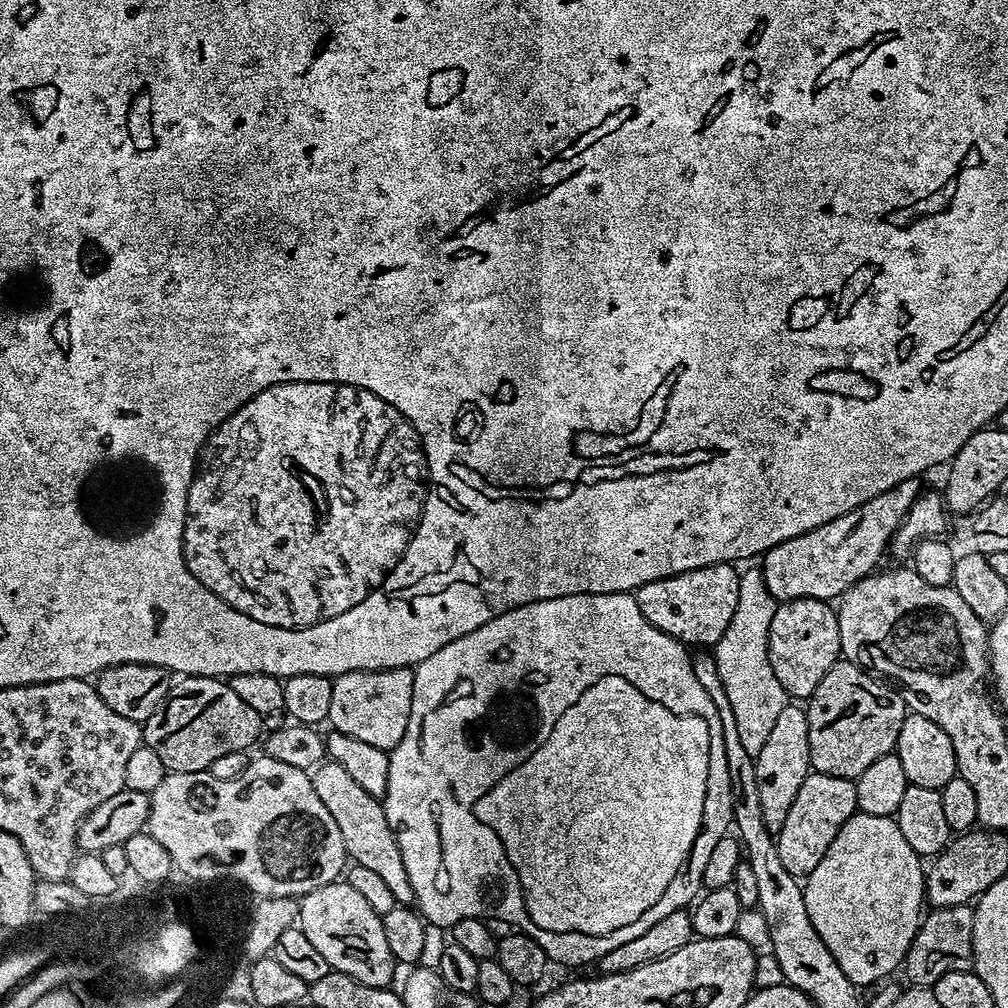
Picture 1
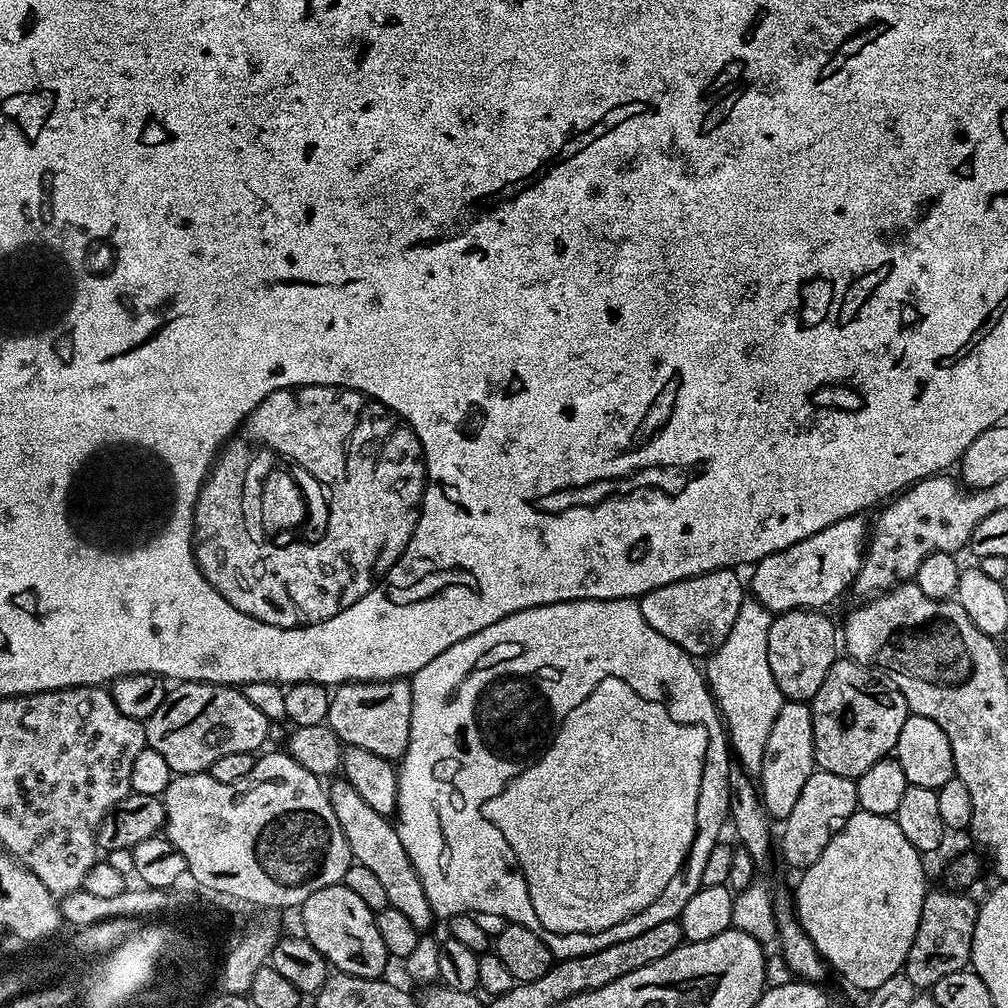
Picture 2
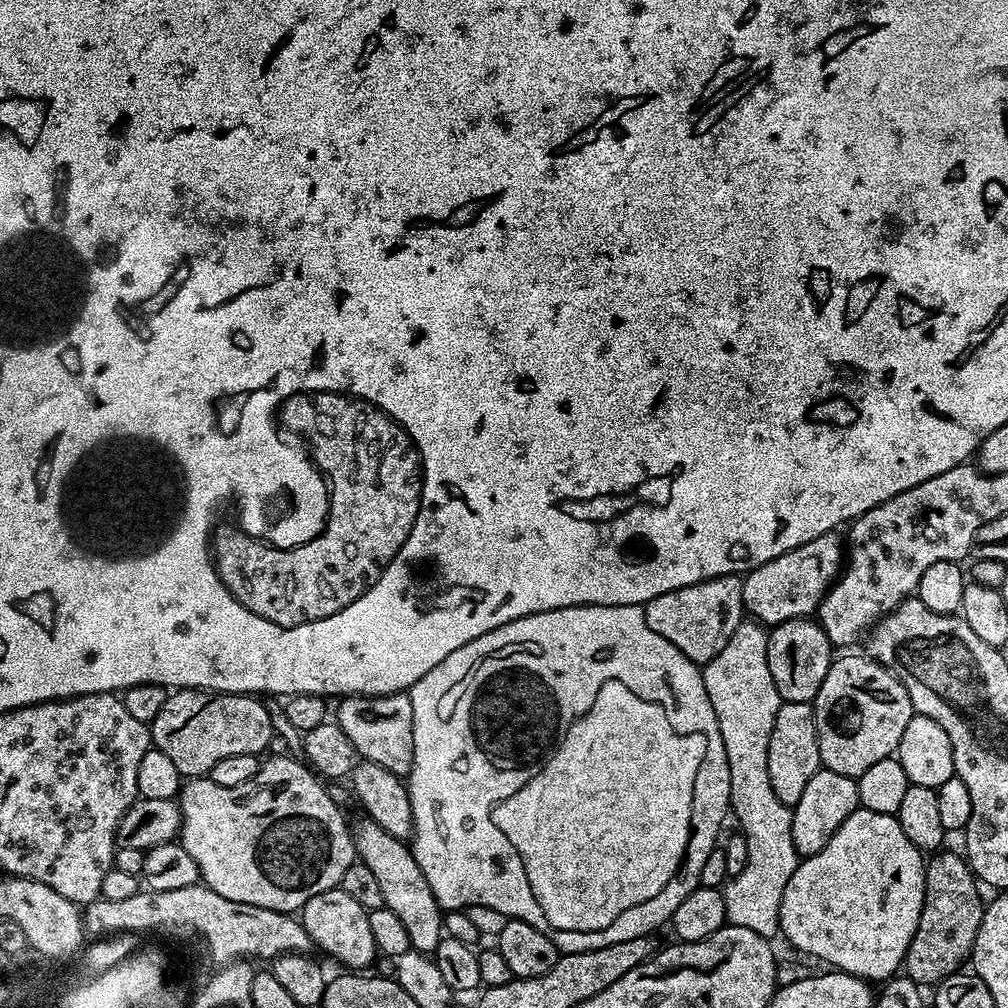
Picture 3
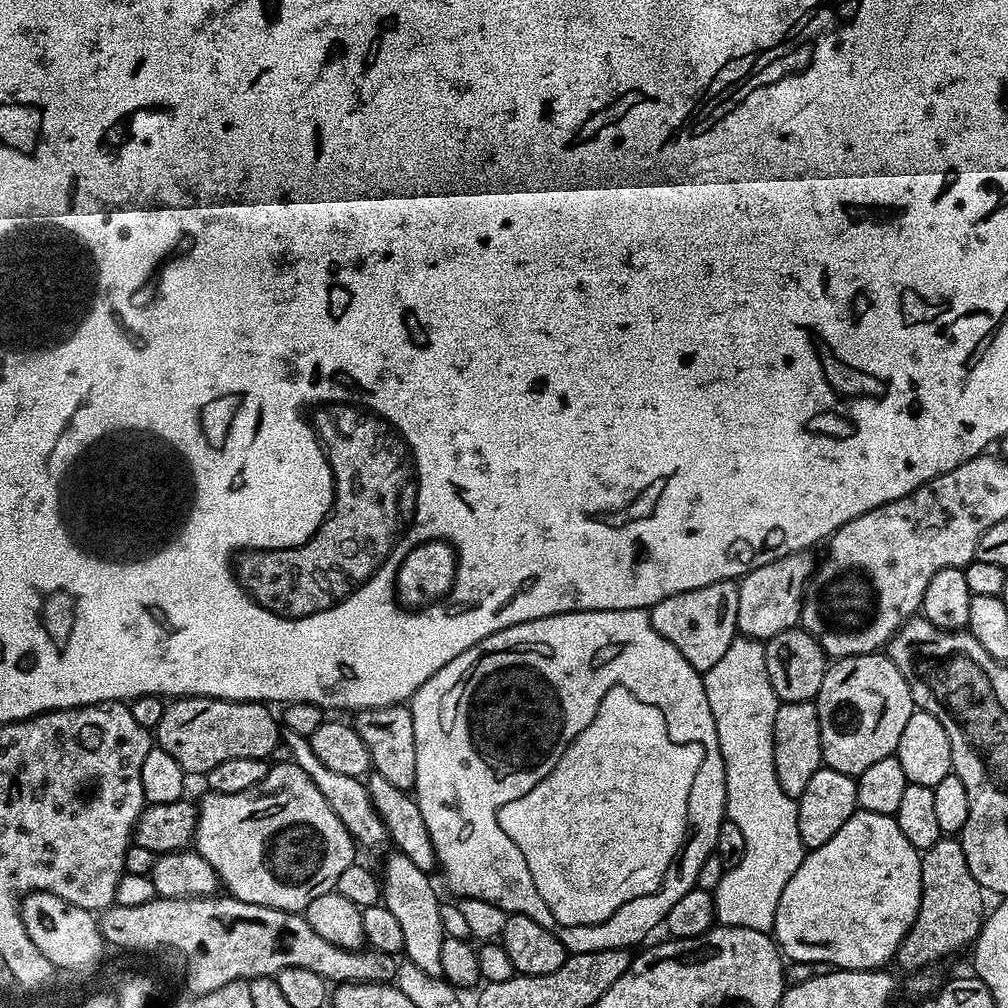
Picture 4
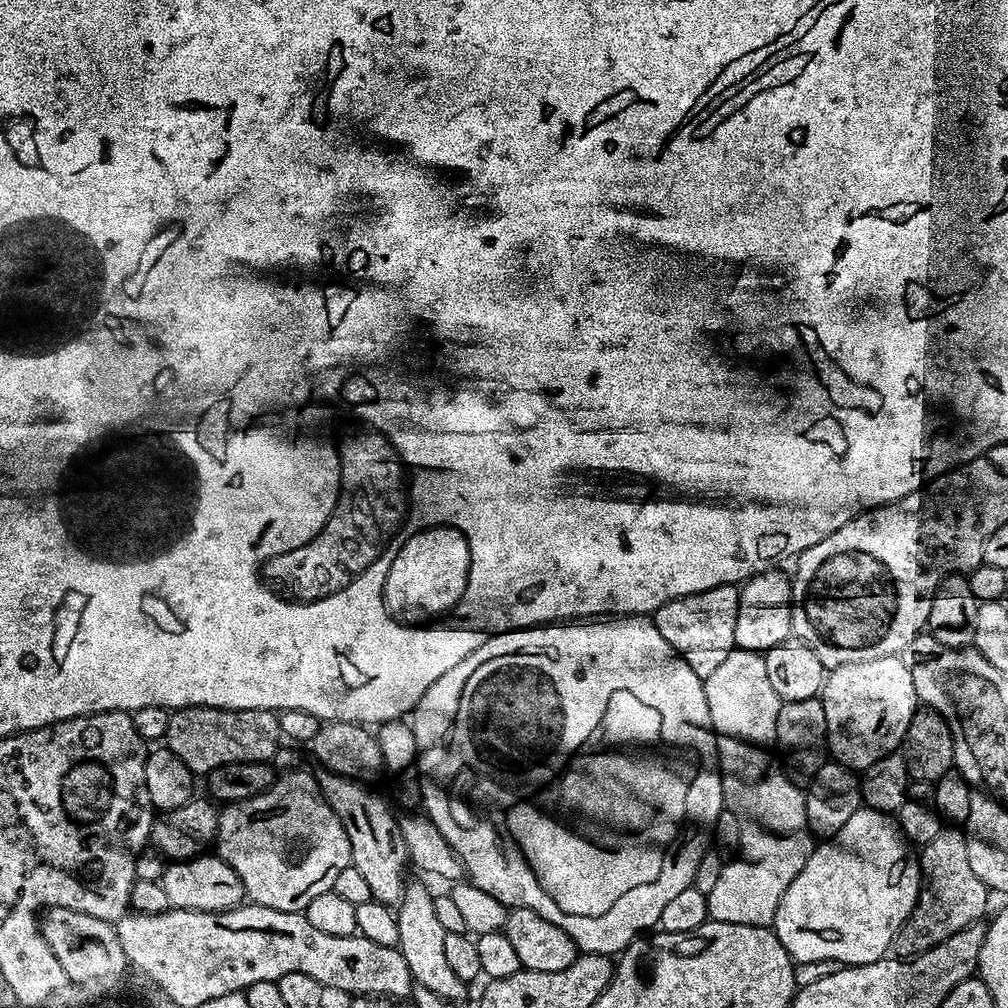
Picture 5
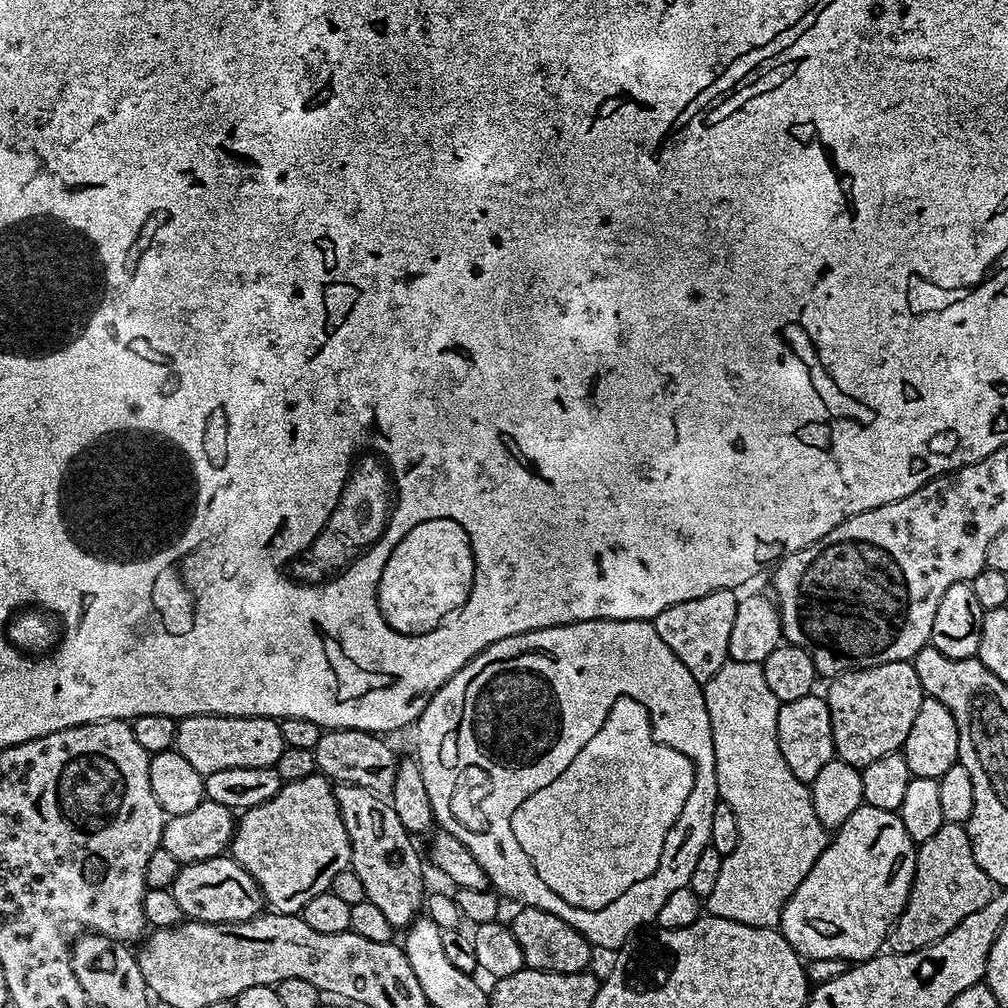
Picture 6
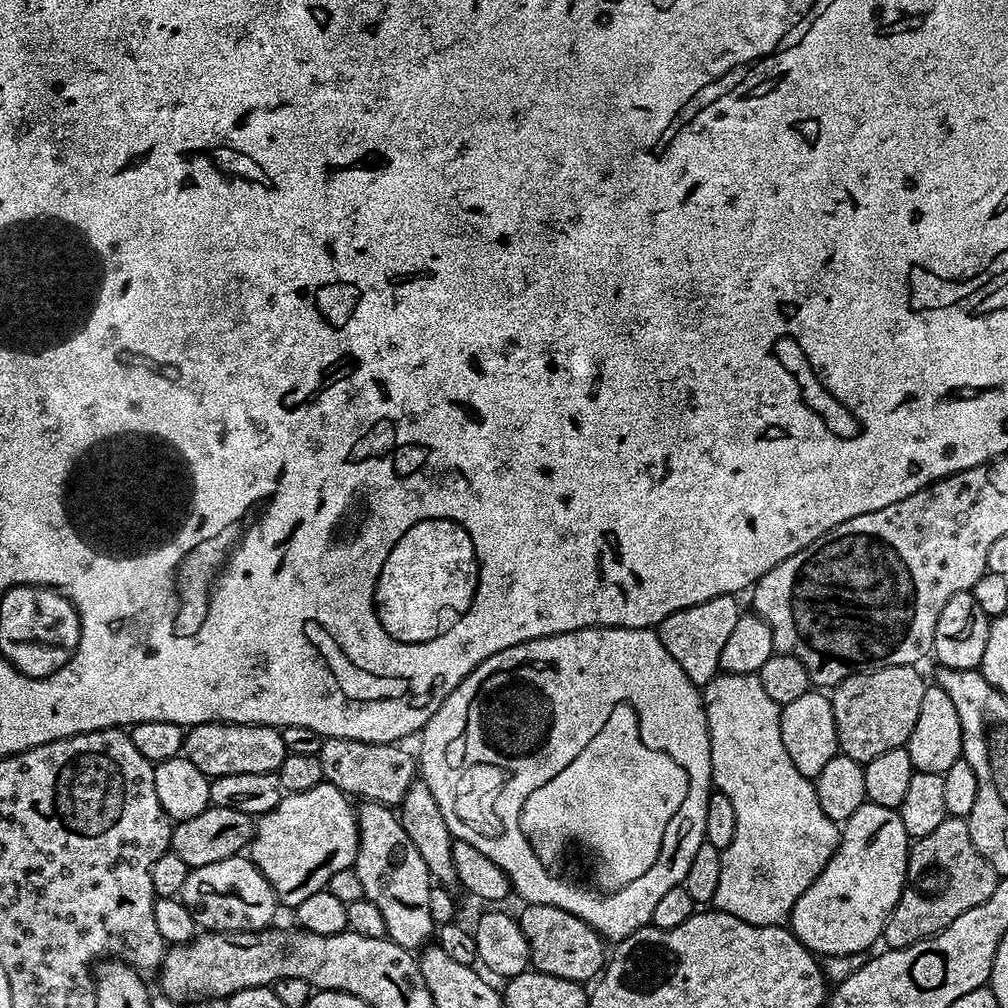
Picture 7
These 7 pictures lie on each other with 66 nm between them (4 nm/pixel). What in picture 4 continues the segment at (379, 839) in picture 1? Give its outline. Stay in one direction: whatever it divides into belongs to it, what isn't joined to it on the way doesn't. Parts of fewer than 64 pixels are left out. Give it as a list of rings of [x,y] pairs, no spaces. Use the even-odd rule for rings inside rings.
[[[395,850],[389,851],[388,865],[382,871],[382,902],[394,914],[402,929],[404,942],[403,955],[410,963],[424,970],[426,974],[442,977],[441,951],[444,941],[442,914],[440,913],[441,897],[436,897],[436,888],[432,885],[432,876],[423,872],[406,854]]]

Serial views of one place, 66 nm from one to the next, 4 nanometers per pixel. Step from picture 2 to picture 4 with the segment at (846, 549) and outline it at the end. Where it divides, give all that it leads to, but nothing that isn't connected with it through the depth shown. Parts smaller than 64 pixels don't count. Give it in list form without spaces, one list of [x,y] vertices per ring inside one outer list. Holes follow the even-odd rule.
[[[808,550],[795,552],[774,562],[766,562],[766,566],[758,566],[745,576],[739,577],[738,622],[736,623],[739,635],[749,636],[751,640],[767,642],[788,628],[795,628],[800,624],[804,594],[814,575],[812,554]]]

